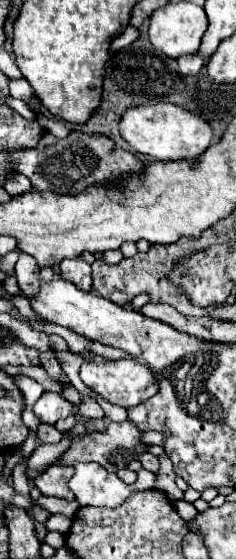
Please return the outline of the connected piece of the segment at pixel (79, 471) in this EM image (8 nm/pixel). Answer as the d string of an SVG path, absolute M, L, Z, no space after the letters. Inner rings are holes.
M76 464L74 476L68 482L70 490L74 492L80 506L118 506L122 504L132 492L149 490L155 487L156 475L142 468L137 472L134 484L124 484L116 474L106 472L100 464Z

